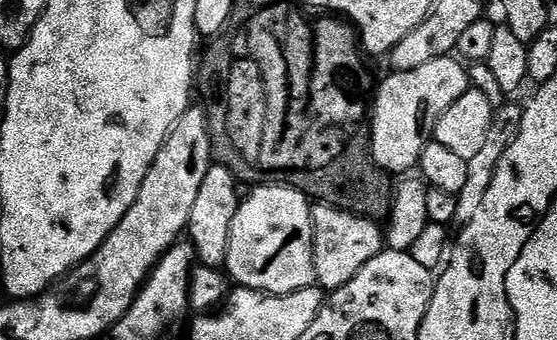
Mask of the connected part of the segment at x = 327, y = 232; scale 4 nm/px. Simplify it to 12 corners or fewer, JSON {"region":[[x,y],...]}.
{"region":[[315,202],[314,278],[348,285],[384,250],[365,215]]}

